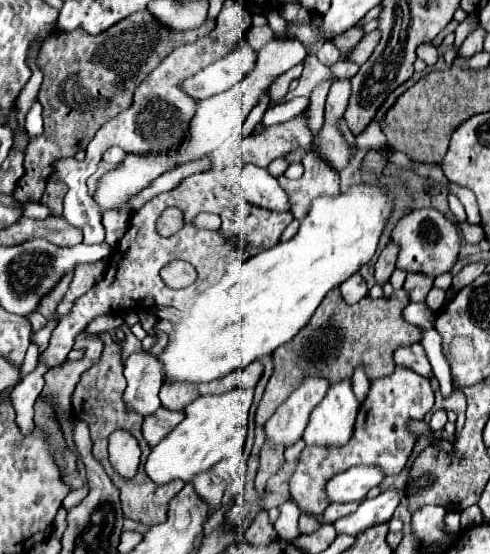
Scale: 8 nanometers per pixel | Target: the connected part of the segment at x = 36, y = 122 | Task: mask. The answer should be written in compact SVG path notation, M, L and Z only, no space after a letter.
M35 99L29 113L25 115L25 129L27 129L28 135L31 137L37 137L43 133L43 118L42 118L43 107L41 103Z

